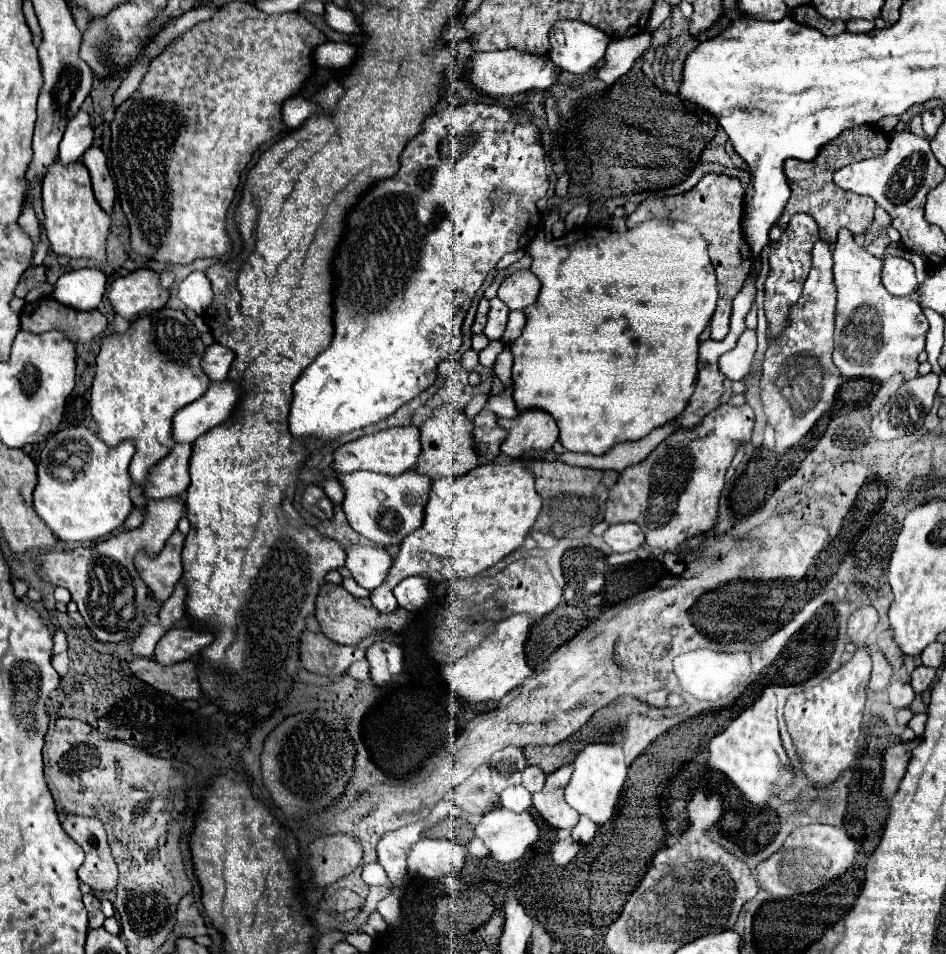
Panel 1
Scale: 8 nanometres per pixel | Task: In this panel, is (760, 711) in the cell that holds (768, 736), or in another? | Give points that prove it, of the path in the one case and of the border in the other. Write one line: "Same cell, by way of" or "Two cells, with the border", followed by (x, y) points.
Same cell, by way of (761, 725)

